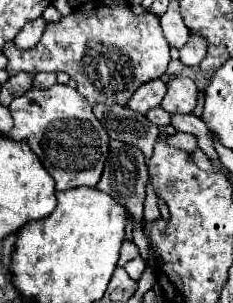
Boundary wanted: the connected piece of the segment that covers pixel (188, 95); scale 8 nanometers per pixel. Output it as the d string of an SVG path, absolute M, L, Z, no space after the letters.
M170 79L168 93L162 99L160 107L168 113L192 113L196 105L196 85L192 79Z

